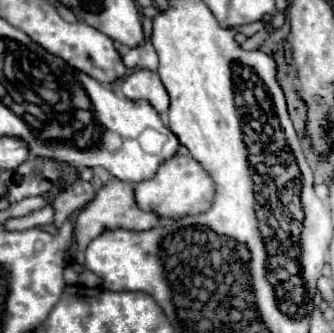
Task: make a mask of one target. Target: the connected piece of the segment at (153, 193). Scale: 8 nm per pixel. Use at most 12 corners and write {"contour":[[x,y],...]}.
{"contour":[[190,155],[134,185],[160,217],[204,213],[214,183]]}

